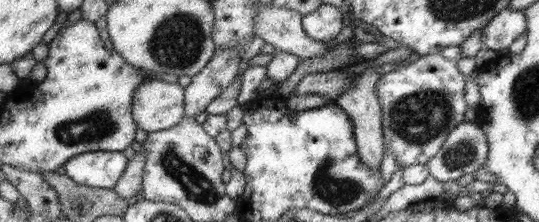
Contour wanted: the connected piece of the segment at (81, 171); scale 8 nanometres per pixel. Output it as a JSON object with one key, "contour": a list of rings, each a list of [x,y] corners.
{"contour":[[[95,151],[70,158],[64,167],[66,175],[79,185],[113,189],[117,185],[117,182],[124,176],[124,171],[128,168],[129,162],[130,153],[127,152]]]}

